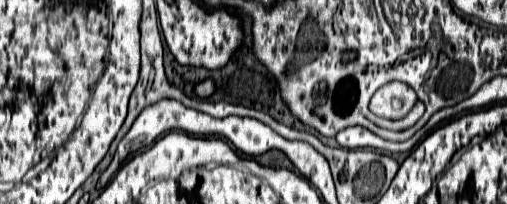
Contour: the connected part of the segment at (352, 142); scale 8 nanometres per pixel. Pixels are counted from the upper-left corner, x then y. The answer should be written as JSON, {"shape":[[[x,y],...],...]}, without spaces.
{"shape":[[[433,116],[413,138],[409,138],[407,142],[389,142],[389,140],[383,140],[379,136],[375,136],[373,132],[369,132],[367,128],[345,128],[341,130],[335,140],[339,142],[341,148],[369,148],[369,150],[379,150],[379,152],[389,152],[389,154],[395,154],[395,152],[409,152],[413,150],[413,146],[425,136],[429,134],[437,124],[439,124],[439,116]]]}

